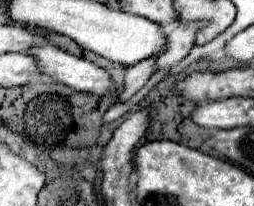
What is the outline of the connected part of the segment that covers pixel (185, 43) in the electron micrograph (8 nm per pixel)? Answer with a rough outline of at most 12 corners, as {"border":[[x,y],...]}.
{"border":[[179,24],[167,36],[159,68],[175,66],[193,48],[197,24]]}

